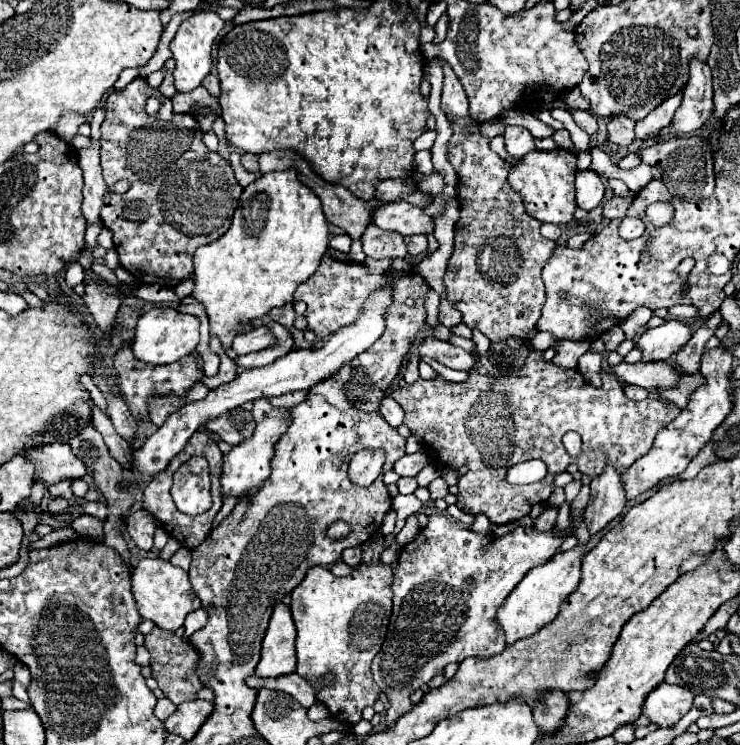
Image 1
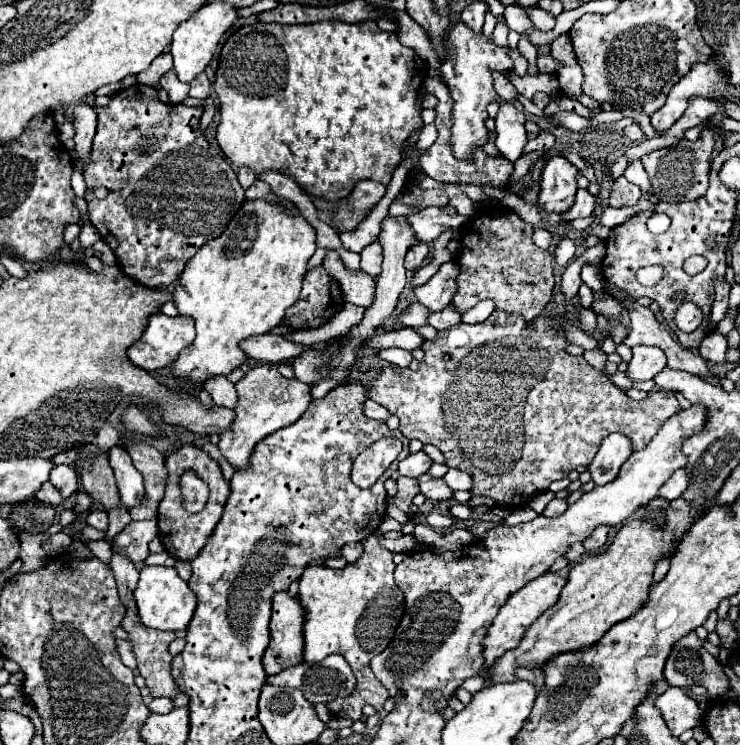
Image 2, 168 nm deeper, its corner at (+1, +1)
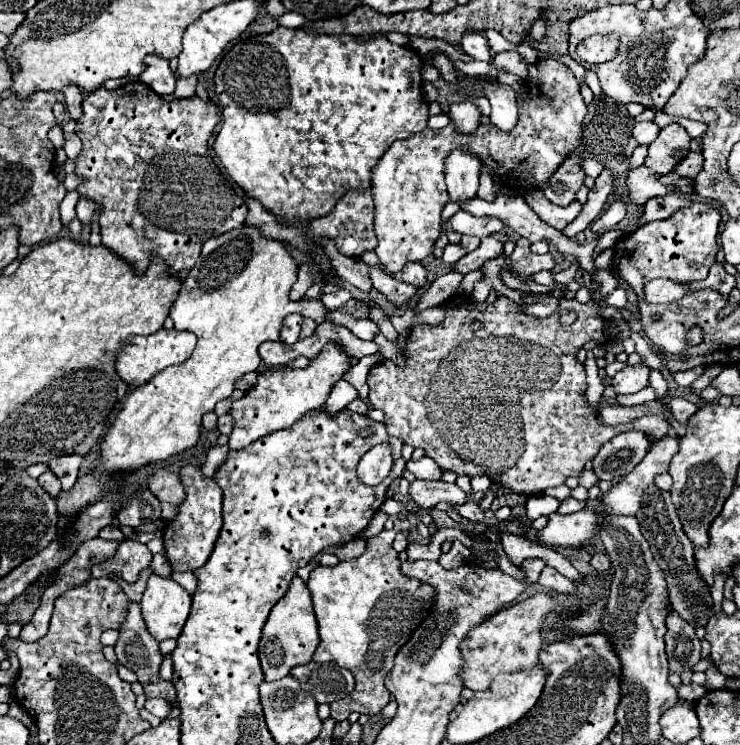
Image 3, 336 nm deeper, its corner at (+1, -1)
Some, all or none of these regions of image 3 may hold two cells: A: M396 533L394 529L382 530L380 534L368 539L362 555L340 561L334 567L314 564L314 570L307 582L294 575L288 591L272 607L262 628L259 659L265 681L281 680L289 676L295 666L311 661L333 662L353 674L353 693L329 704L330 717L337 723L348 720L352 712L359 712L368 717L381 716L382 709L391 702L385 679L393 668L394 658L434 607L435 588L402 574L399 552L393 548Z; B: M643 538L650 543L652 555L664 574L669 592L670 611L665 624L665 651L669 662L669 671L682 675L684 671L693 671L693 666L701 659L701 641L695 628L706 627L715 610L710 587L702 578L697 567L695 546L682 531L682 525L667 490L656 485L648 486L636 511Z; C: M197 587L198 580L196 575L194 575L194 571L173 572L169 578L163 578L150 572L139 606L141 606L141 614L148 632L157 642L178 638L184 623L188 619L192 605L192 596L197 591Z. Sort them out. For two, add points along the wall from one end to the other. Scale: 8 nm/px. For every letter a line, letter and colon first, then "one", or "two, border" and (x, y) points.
A: two, border (307, 582), (306, 585), (311, 597), (319, 639), (312, 656), (313, 660)
B: two, border (670, 609), (672, 608), (694, 629)
C: two, border (171, 576), (181, 585), (192, 595)

